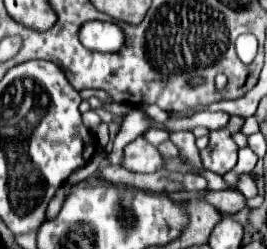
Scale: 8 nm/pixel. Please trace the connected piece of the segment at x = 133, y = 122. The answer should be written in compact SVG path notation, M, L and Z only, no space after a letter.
M134 108L134 110L124 118L124 122L122 122L122 126L120 126L120 132L118 132L116 138L114 138L114 150L112 150L112 154L108 154L108 156L110 156L110 162L112 162L112 164L120 164L120 162L122 162L122 148L124 148L128 142L132 142L134 138L138 138L140 134L144 134L144 130L150 128L165 130L171 134L163 124L152 120L150 116L146 116L140 108Z

